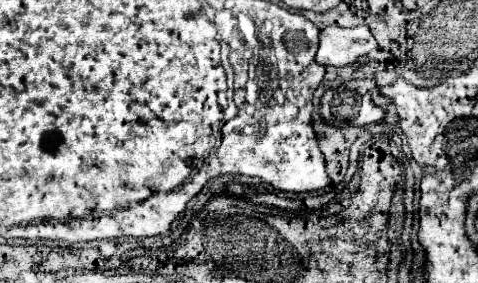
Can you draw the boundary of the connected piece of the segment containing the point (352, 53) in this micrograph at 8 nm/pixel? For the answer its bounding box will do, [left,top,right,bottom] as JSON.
[317,26,377,66]

